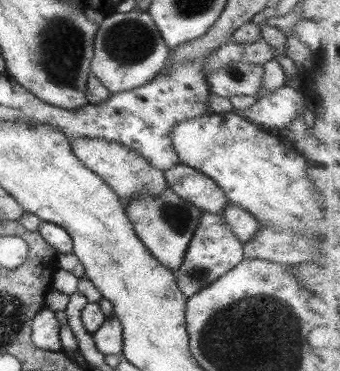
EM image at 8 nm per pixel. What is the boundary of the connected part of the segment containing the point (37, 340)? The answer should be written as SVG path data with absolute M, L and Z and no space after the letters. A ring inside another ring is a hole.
M43 308L33 317L30 329L31 343L40 350L58 353L61 351L58 330L59 323L54 312Z

